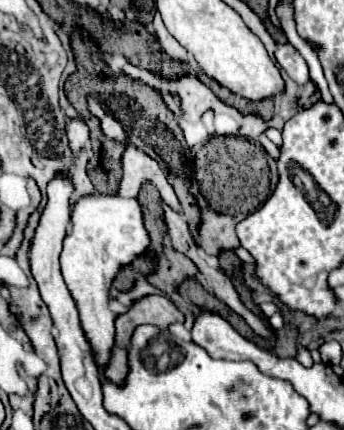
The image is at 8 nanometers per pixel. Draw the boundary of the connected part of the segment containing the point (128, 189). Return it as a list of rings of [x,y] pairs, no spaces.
[[[125,146],[125,150],[121,152],[121,180],[117,186],[117,196],[121,198],[135,198],[139,192],[139,186],[149,180],[157,186],[157,190],[161,192],[161,198],[175,210],[179,210],[179,200],[171,188],[171,184],[167,182],[161,166],[155,162],[155,158],[151,158],[149,154],[143,154],[137,146]]]

